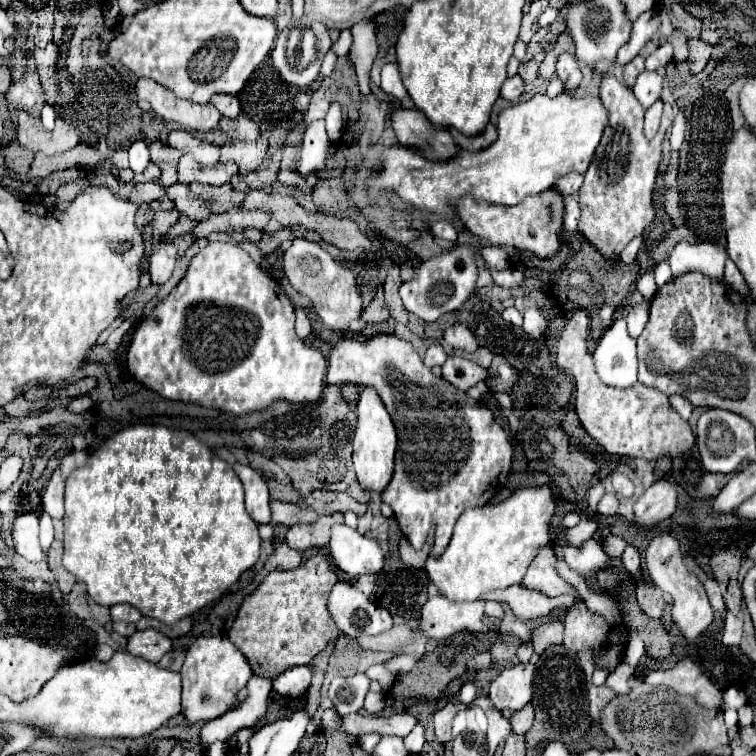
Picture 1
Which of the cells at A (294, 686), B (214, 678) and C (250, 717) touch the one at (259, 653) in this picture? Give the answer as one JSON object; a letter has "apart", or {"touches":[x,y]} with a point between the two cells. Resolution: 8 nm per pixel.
{"A":{"touches":[289,667]},"B":{"touches":[241,653]},"C":{"touches":[263,676]}}

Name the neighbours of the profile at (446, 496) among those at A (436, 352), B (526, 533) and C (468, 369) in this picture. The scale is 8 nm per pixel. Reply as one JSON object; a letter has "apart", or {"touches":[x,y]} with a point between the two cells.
{"A":{"touches":[424,363]},"B":{"touches":[454,525]},"C":{"touches":[453,384]}}

